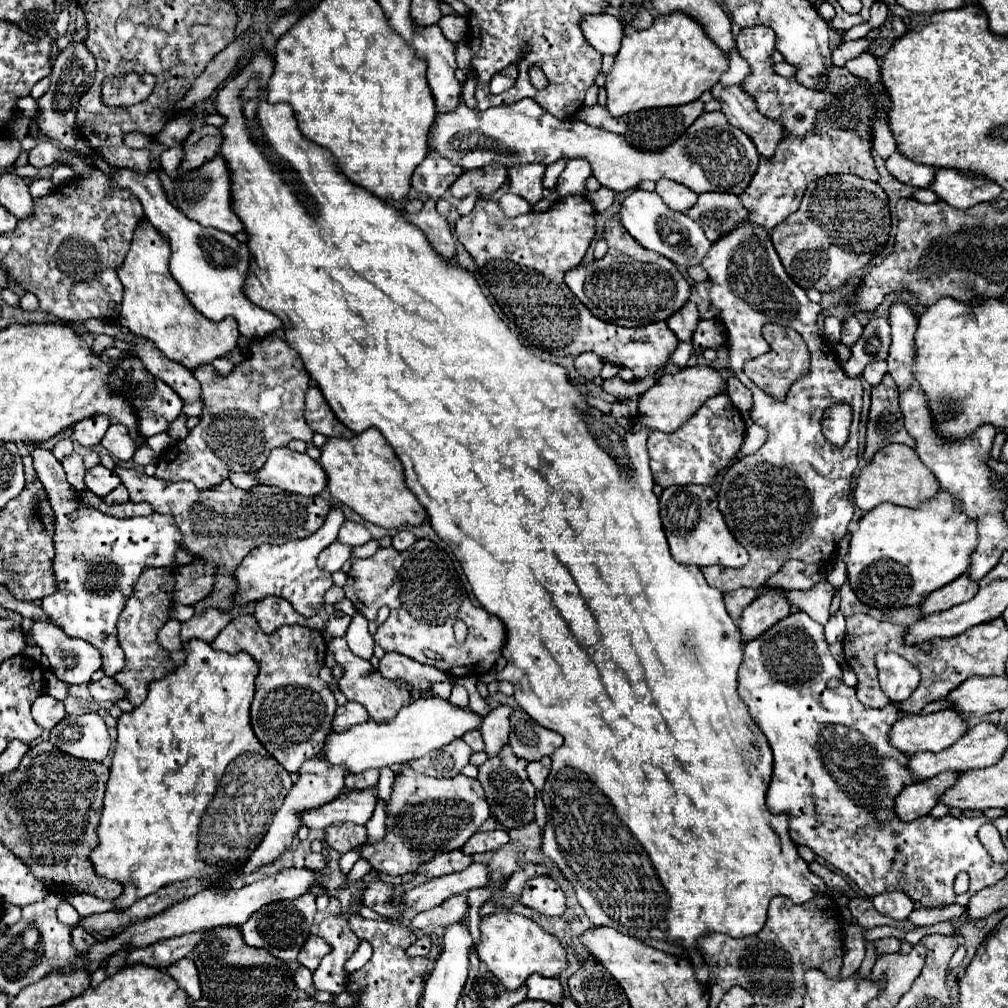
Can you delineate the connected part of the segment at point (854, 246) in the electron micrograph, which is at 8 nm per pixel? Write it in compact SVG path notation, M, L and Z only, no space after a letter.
M829 175L809 185L801 207L773 227L771 241L787 275L803 289L839 289L847 277L863 269L887 243L891 229L885 191L855 175Z

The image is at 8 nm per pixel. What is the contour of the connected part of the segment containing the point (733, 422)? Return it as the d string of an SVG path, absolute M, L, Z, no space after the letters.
M725 391L717 393L703 407L687 421L685 427L667 435L661 431L651 431L647 439L647 449L651 457L651 471L653 481L657 485L671 487L671 485L715 485L717 475L729 467L729 463L737 457L741 443L745 439L745 423L735 405L731 403Z

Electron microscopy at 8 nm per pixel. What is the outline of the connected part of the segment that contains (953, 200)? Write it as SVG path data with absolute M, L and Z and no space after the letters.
M937 169L935 179L931 183L931 191L935 195L957 209L969 209L977 203L999 199L1001 187L985 177L965 177L959 171Z

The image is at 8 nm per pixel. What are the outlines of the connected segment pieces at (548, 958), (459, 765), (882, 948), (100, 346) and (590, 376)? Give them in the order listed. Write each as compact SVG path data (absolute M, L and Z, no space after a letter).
M497 911L493 915L485 915L479 923L481 939L475 945L479 959L487 965L487 969L507 987L519 989L525 979L533 973L541 977L557 977L565 967L565 949L555 935L545 933L535 921L517 915L513 911Z
M457 739L447 747L441 747L417 761L411 761L409 765L411 769L429 777L455 777L469 763L469 757L471 747L463 739Z
M885 937L885 939L875 941L873 945L875 945L877 955L883 955L883 953L897 953L901 947L901 941L897 937Z
M97 335L94 339L94 342L92 344L92 350L93 353L96 354L97 356L101 356L102 353L104 352L104 349L108 349L113 346L114 339L108 336L105 336L103 342L103 335Z
M585 353L585 355L577 357L575 367L577 367L577 371L579 371L587 381L593 381L593 379L599 375L601 367L603 367L603 359L597 357L597 355L593 355L593 353Z

